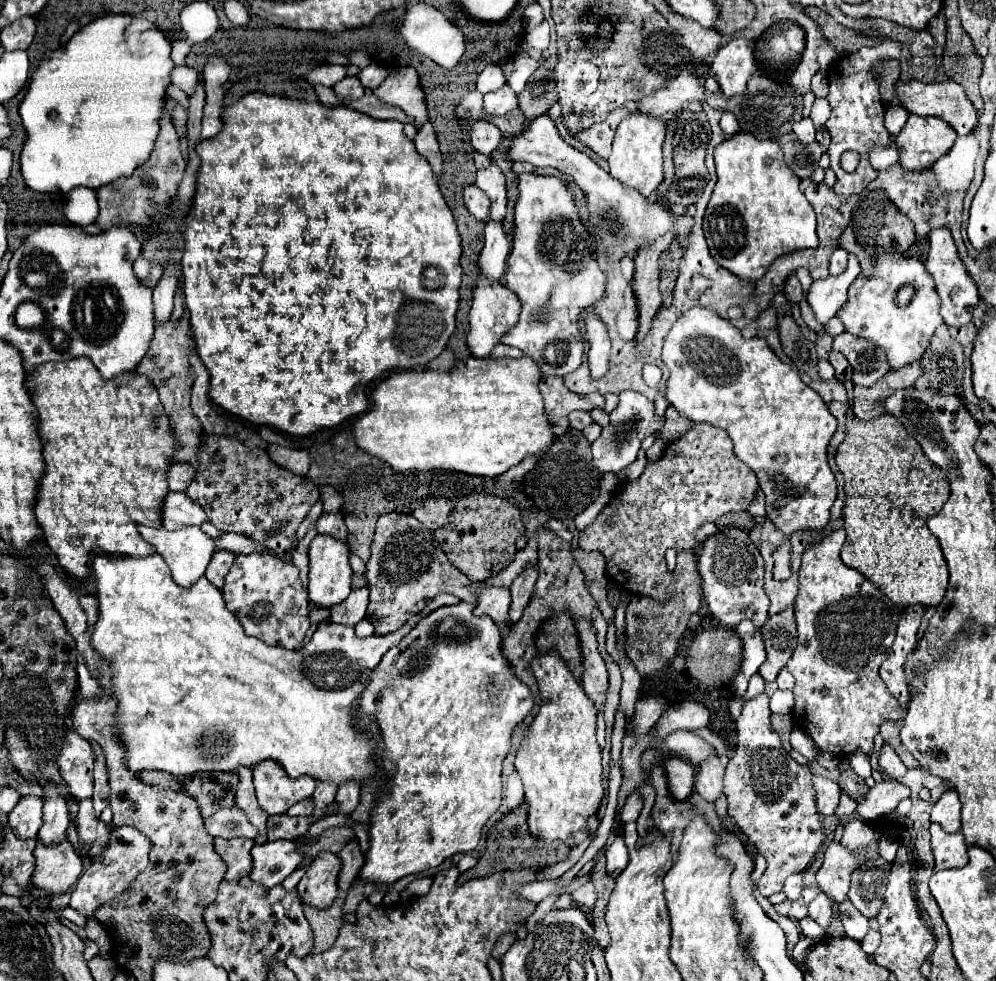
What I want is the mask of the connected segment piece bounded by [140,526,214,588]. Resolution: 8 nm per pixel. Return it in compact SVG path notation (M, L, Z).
M186 526L186 528L178 528L178 530L166 530L166 528L140 528L140 534L144 536L146 542L150 542L156 552L166 560L172 578L178 586L192 586L200 576L204 576L206 566L214 554L214 544L212 538L208 538L198 526Z

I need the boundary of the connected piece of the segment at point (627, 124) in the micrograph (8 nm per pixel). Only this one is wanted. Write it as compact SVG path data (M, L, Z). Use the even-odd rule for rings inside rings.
M640 110L630 112L616 128L612 154L608 158L610 174L622 184L636 188L642 196L650 196L664 180L664 168L662 168L664 138L666 138L666 122L662 118L644 114Z

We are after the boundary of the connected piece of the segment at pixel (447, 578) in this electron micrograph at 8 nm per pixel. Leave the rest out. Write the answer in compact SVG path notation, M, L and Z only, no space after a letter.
M390 512L378 518L372 556L366 564L366 570L370 582L370 606L366 618L374 624L378 636L400 630L440 592L456 594L460 600L468 602L474 602L476 598L476 584L448 562L444 552L436 546L432 532L424 528L412 514Z

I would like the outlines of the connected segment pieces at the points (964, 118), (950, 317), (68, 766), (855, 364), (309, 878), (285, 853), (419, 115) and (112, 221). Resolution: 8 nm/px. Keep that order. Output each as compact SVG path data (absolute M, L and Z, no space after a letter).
M910 80L908 84L898 82L898 90L896 92L898 92L900 104L908 112L918 114L918 116L938 116L938 118L946 120L958 132L958 136L970 134L974 130L974 126L978 124L976 108L968 100L964 88L960 84L956 84L956 82L952 82L952 80L940 82L940 84L924 84L924 82L918 82L918 80Z
M934 228L928 238L930 238L930 250L926 258L926 270L932 274L936 292L940 296L940 316L948 326L964 326L972 320L972 310L980 304L978 286L972 280L972 276L966 272L966 266L958 256L956 244L948 228Z
M68 728L68 732L64 732L56 766L60 768L60 776L74 798L92 798L94 754L88 740L76 736L76 732Z
M848 332L834 336L834 350L842 352L854 370L854 384L872 386L878 378L888 372L888 362L884 360L884 352L870 344L868 340L860 340Z
M332 852L318 854L306 870L306 876L298 882L296 890L304 904L316 908L328 908L336 898L336 880L340 872L340 858Z
M276 840L260 848L254 846L252 860L254 860L254 868L250 874L252 882L258 882L264 890L270 890L282 884L282 880L296 870L302 856L296 852L290 840Z
M398 68L388 74L388 78L374 90L374 94L386 104L402 108L408 116L416 118L422 126L428 118L424 92L418 82L418 72L414 68Z
M162 104L160 128L162 130L156 140L156 148L154 148L152 156L148 158L148 162L144 162L140 168L136 168L130 178L114 180L112 184L104 184L102 188L96 190L98 204L100 204L100 214L98 214L96 224L102 230L108 230L112 226L126 226L136 234L136 220L148 220L148 216L152 216L152 208L156 208L156 204L164 204L164 200L170 200L172 196L176 196L178 186L184 176L186 162L180 154L178 134L176 134L176 128L172 124L166 104Z

